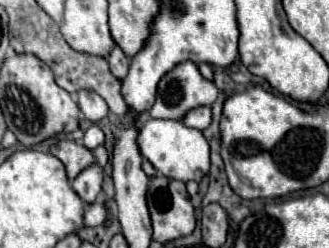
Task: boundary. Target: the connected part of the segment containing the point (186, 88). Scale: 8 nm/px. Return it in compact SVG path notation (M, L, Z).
M184 61L160 79L158 97L148 115L152 119L182 121L190 109L212 105L216 97L216 85L204 79L192 61Z

